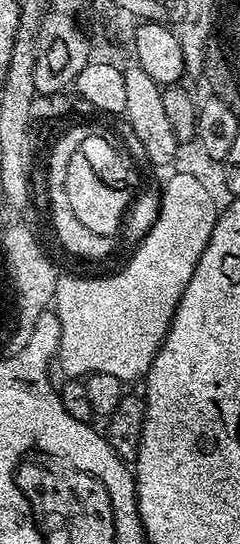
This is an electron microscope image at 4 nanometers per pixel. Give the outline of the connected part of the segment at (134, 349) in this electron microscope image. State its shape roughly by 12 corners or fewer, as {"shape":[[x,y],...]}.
{"shape":[[162,184],[124,270],[60,277],[68,379],[146,375],[221,213]]}

